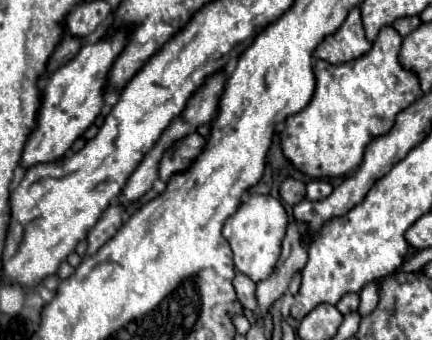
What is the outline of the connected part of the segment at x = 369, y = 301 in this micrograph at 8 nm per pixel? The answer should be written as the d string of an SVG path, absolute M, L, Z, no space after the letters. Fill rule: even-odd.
M372 281L360 291L360 309L358 309L358 313L368 315L370 311L374 311L376 303L378 303L378 285Z

